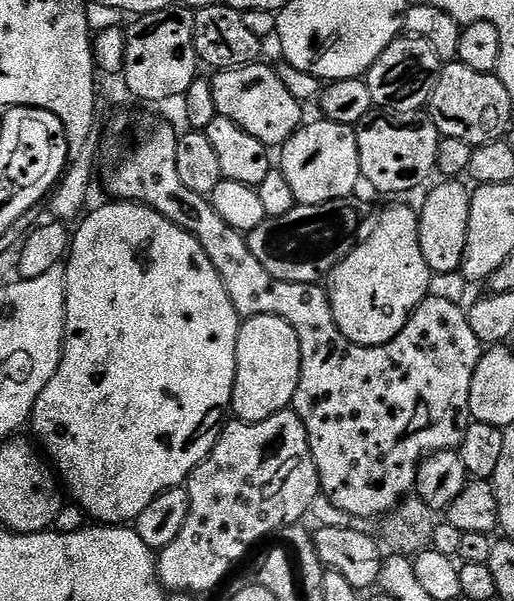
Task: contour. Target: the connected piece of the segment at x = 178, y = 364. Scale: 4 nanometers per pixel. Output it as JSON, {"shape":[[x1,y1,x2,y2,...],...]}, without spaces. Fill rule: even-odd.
{"shape":[[109,201,103,207,87,214,77,224,78,232,73,232,70,240,66,269,66,336,62,342,62,360,44,393,34,406,32,428,38,434,37,442,42,442,41,450,56,468,61,482,72,494,73,502,85,509,91,520,102,525,126,525,136,521,154,498,169,487,180,487,190,478,190,474,208,457,216,445,218,433,228,415,228,408,234,402,234,382,236,381,236,341,240,316,224,289,220,273,212,265,208,253,196,241,196,237,180,229,168,217,156,213,143,203,123,203]]}

